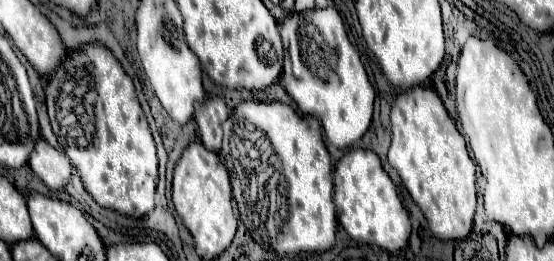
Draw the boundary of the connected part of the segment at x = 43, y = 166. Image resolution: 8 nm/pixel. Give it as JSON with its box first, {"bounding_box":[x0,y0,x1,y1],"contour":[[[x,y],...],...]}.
{"bounding_box":[30,137,72,191],"contour":[[[42,137],[34,145],[34,151],[30,155],[30,167],[52,191],[64,189],[72,173],[72,165],[64,155],[64,151],[52,147]]]}

